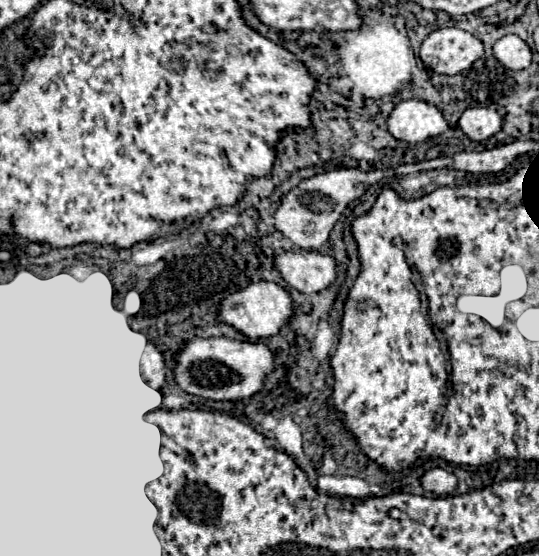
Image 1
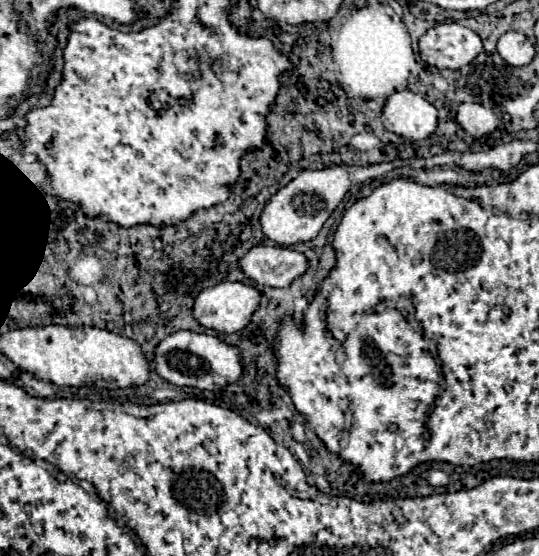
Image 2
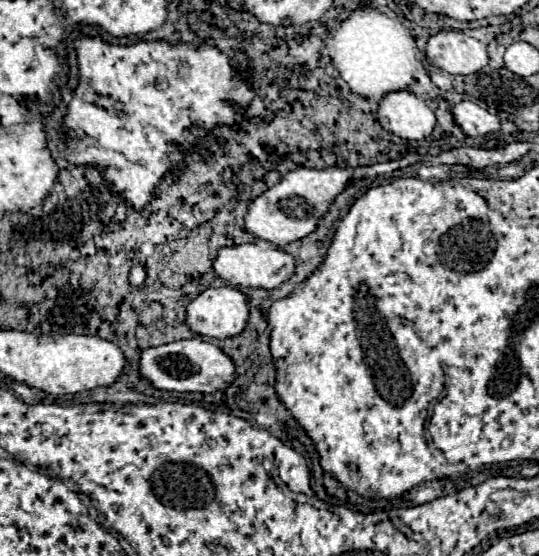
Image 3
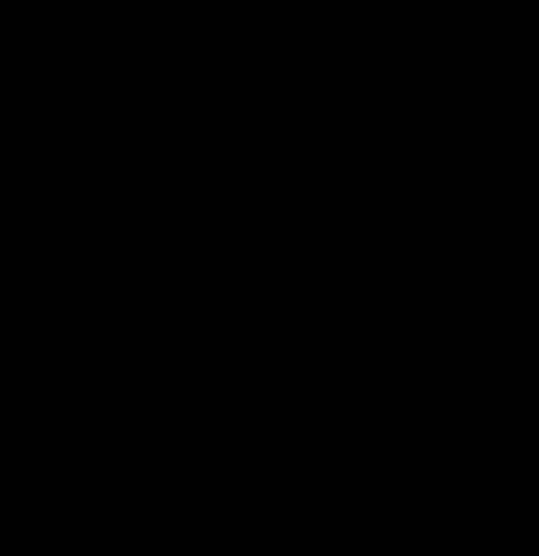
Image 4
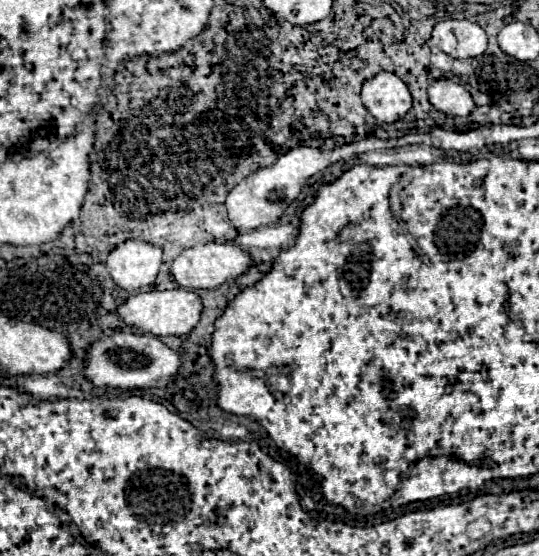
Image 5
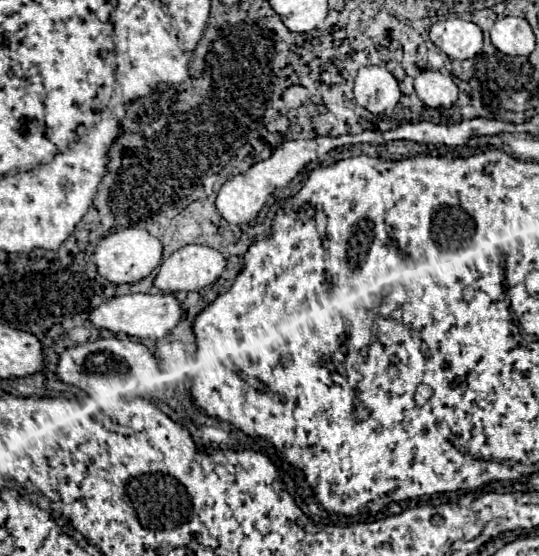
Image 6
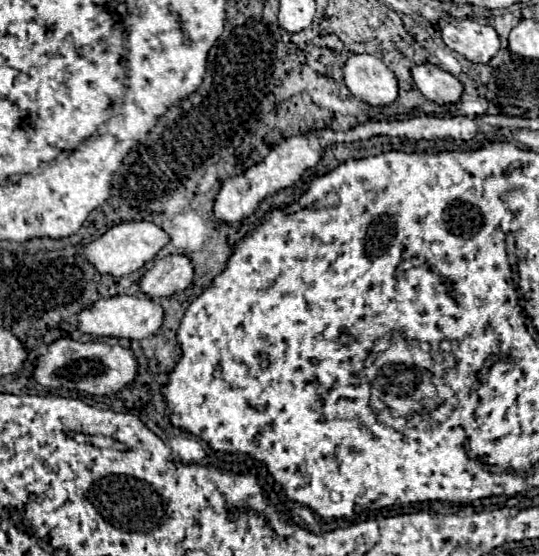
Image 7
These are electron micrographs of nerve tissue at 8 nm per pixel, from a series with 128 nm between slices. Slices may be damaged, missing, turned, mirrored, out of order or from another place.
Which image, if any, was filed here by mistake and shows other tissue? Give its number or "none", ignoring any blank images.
none

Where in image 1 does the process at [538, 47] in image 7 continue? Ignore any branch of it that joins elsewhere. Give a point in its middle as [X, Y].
[515, 55]

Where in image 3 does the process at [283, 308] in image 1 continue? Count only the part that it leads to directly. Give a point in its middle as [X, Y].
[222, 313]

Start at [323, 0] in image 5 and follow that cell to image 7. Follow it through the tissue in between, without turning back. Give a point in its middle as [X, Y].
[297, 9]

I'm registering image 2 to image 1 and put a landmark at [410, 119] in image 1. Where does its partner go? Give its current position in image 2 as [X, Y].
[412, 118]

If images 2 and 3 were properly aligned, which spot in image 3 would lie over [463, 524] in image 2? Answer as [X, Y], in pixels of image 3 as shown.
[461, 519]

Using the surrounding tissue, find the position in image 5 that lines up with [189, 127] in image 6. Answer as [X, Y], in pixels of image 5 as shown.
[194, 125]

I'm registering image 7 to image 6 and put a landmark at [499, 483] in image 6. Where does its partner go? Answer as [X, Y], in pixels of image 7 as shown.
[502, 491]

